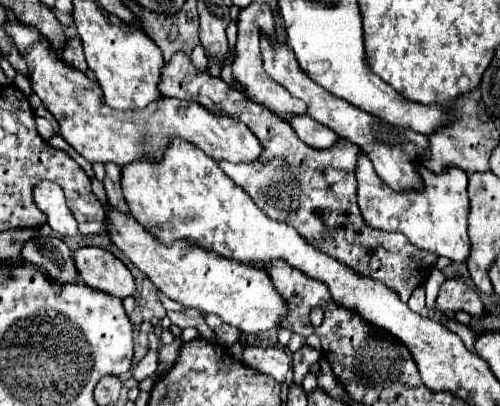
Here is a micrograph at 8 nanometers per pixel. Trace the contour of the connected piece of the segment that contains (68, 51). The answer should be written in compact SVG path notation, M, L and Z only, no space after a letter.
M71 37L71 39L67 39L67 45L63 47L61 57L65 59L65 63L73 65L75 69L79 69L79 71L87 71L87 63L85 63L85 57L83 57L83 47L81 47L79 37Z

